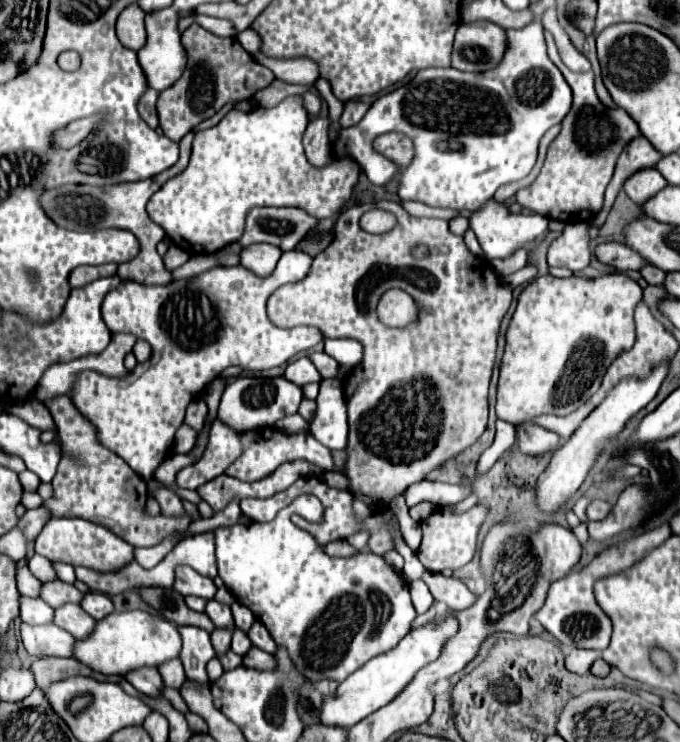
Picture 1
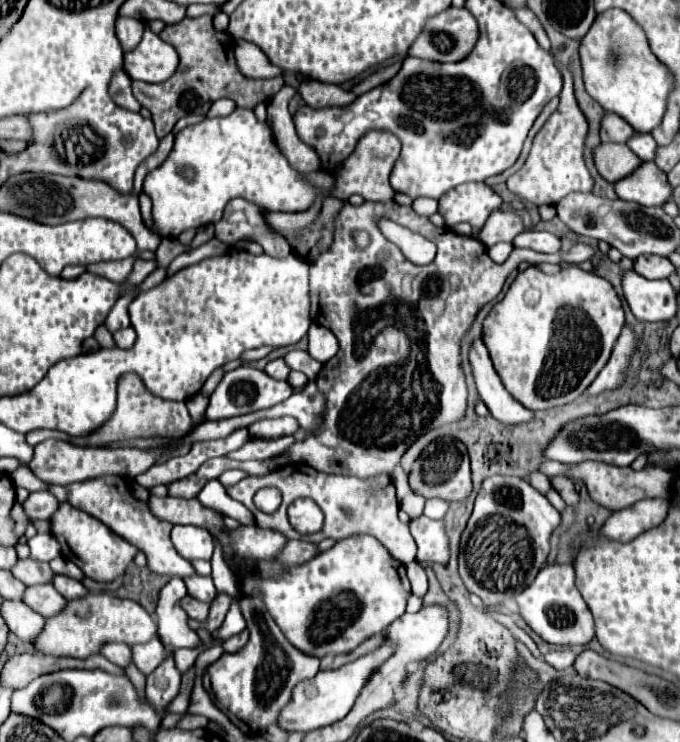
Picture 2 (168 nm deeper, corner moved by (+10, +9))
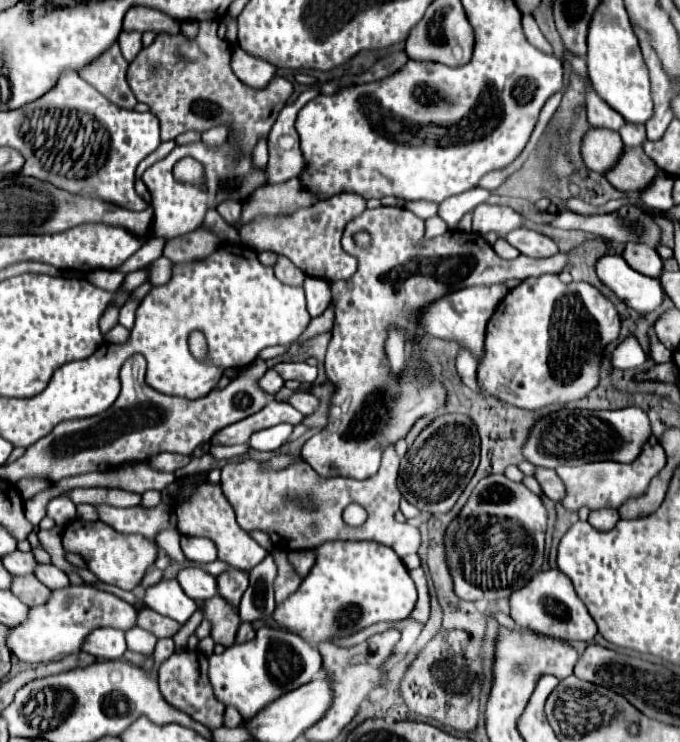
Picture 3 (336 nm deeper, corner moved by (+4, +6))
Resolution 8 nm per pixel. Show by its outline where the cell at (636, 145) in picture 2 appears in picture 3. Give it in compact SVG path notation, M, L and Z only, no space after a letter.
M626 122L626 126L622 126L622 130L618 130L618 134L622 136L622 142L626 146L640 146L646 140L644 126L634 126L628 122Z

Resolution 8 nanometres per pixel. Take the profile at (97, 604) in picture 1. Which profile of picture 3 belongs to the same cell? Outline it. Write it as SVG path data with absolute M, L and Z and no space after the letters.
M38 564L38 570L34 570L34 576L44 584L48 586L50 590L54 588L62 588L62 586L68 586L68 576L56 568L54 564Z

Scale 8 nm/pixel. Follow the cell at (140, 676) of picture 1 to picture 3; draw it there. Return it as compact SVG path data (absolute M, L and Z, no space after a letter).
M94 630L90 638L86 638L86 646L82 646L82 652L88 652L102 660L118 660L122 658L126 650L126 640L122 630Z

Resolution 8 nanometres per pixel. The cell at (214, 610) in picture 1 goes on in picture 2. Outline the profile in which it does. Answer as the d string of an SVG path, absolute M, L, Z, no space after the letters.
M192 575L188 577L186 581L186 587L188 587L188 595L202 601L202 603L212 603L212 599L216 597L216 589L214 589L214 583L212 583L212 577L200 577L200 575Z

